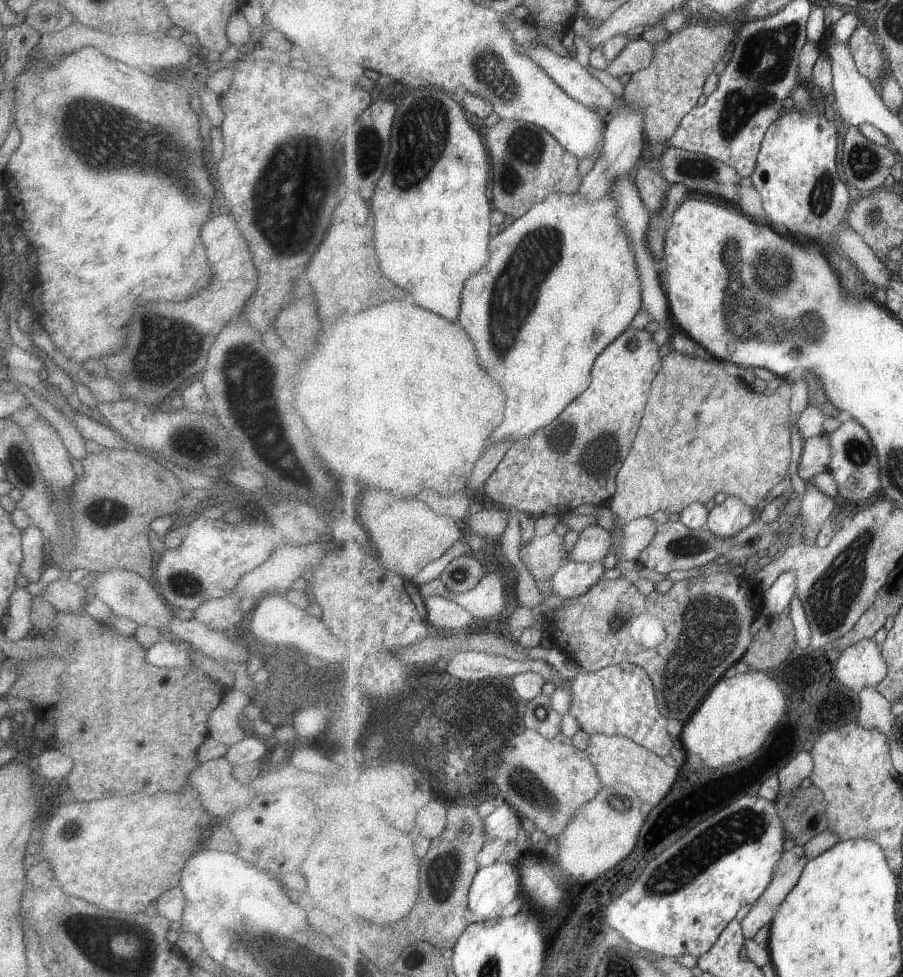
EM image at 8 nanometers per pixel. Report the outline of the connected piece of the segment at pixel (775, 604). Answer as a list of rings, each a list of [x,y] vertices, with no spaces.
[[[785,571],[777,577],[777,580],[762,592],[761,615],[765,615],[769,620],[774,616],[788,610],[792,603],[792,598],[796,595],[797,575],[791,571]]]

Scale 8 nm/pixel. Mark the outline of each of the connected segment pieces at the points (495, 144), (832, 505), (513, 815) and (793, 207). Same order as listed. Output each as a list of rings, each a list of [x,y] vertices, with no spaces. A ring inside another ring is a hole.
[[[501,119],[486,134],[490,156],[495,164],[493,202],[505,216],[521,218],[550,194],[580,192],[582,180],[579,159],[569,152],[548,130],[527,121]]]
[[[806,479],[806,490],[802,495],[802,512],[804,518],[804,540],[806,545],[815,545],[821,529],[831,521],[832,516],[841,504],[839,497],[829,497],[815,484],[812,479]]]
[[[509,802],[507,806],[497,808],[489,818],[487,818],[487,834],[489,839],[500,838],[510,842],[517,838],[521,832],[520,812]]]
[[[817,106],[813,111],[795,108],[786,110],[781,118],[769,127],[762,142],[756,171],[750,176],[754,188],[762,198],[769,224],[785,226],[789,228],[789,232],[805,230],[803,236],[806,239],[825,239],[846,224],[851,210],[851,192],[848,183],[841,180],[837,170],[838,128],[839,125],[829,122],[827,116],[817,110]]]

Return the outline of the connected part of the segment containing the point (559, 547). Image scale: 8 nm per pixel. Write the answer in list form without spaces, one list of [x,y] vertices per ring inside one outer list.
[[[559,533],[539,537],[541,542],[525,546],[519,553],[519,558],[534,576],[539,592],[545,597],[552,595],[552,578],[568,560],[565,537]]]

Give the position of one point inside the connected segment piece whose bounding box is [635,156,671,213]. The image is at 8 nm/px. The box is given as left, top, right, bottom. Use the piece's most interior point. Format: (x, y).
(653, 187)

